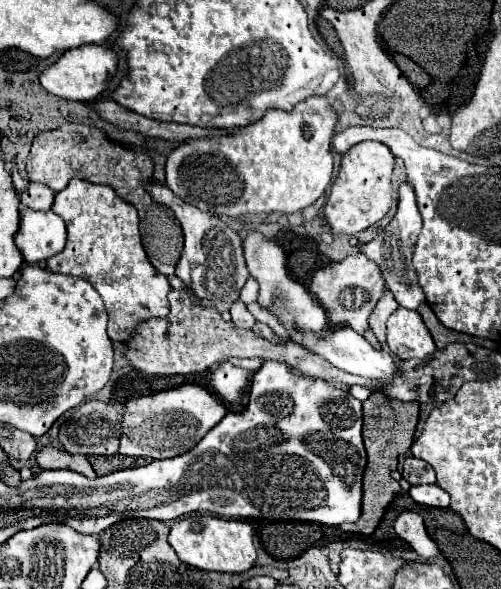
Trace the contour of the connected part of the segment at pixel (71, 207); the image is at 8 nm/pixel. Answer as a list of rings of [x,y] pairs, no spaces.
[[[78,177],[70,179],[70,183],[56,193],[52,211],[60,215],[68,227],[68,243],[62,253],[48,259],[48,269],[52,273],[72,273],[84,279],[90,279],[94,283],[94,289],[100,293],[106,311],[108,311],[108,335],[114,341],[126,341],[134,329],[134,325],[144,317],[166,317],[168,315],[168,291],[170,283],[166,275],[158,273],[152,263],[148,261],[142,237],[138,229],[138,213],[136,207],[126,203],[116,195],[116,191],[108,185],[94,185],[88,181],[82,181]]]

